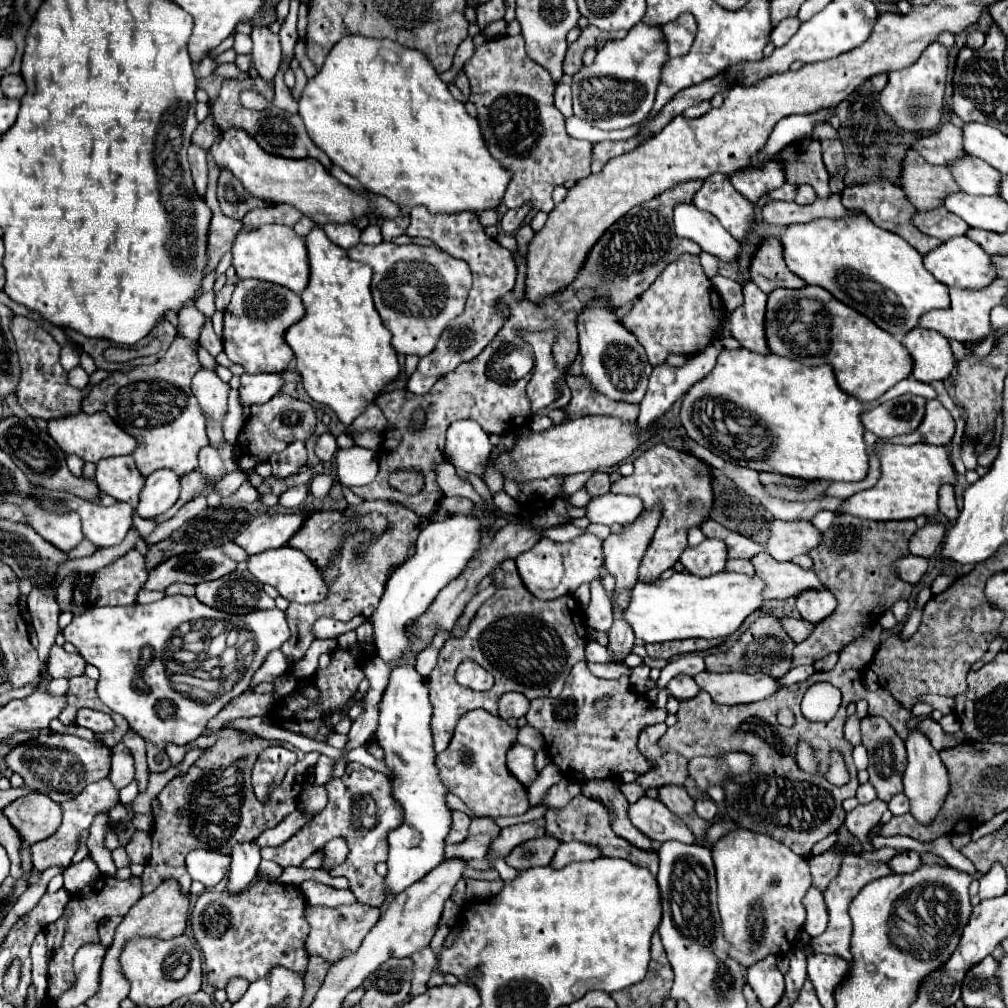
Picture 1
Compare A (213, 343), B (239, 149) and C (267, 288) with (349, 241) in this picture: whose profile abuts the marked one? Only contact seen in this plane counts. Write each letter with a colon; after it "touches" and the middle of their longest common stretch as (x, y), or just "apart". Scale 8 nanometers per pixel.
A: apart
B: touches (338, 222)
C: apart

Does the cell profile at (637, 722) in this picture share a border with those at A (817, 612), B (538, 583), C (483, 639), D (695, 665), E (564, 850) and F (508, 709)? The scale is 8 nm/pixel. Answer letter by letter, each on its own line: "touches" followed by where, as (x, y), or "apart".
A: apart
B: apart
C: touches (562, 686)
D: touches (648, 700)
E: apart
F: touches (529, 707)

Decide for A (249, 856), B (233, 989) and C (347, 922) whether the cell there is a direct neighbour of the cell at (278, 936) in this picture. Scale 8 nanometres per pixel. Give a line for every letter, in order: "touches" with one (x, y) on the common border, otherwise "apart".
A: touches (239, 893)
B: touches (237, 976)
C: touches (308, 932)

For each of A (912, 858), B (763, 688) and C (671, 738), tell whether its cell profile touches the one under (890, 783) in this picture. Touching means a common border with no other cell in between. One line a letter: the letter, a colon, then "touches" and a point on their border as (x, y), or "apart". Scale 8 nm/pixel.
A: apart
B: apart
C: touches (889, 724)

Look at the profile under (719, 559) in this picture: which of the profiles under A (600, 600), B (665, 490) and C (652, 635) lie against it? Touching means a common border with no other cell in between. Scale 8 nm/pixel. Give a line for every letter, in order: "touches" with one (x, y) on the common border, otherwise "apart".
A: apart
B: touches (681, 553)
C: touches (702, 576)

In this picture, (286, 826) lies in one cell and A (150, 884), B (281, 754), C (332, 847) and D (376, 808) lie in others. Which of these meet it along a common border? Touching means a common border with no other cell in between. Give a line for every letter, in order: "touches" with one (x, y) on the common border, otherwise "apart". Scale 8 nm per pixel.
A: touches (275, 826)
B: apart
C: apart
D: touches (286, 840)

